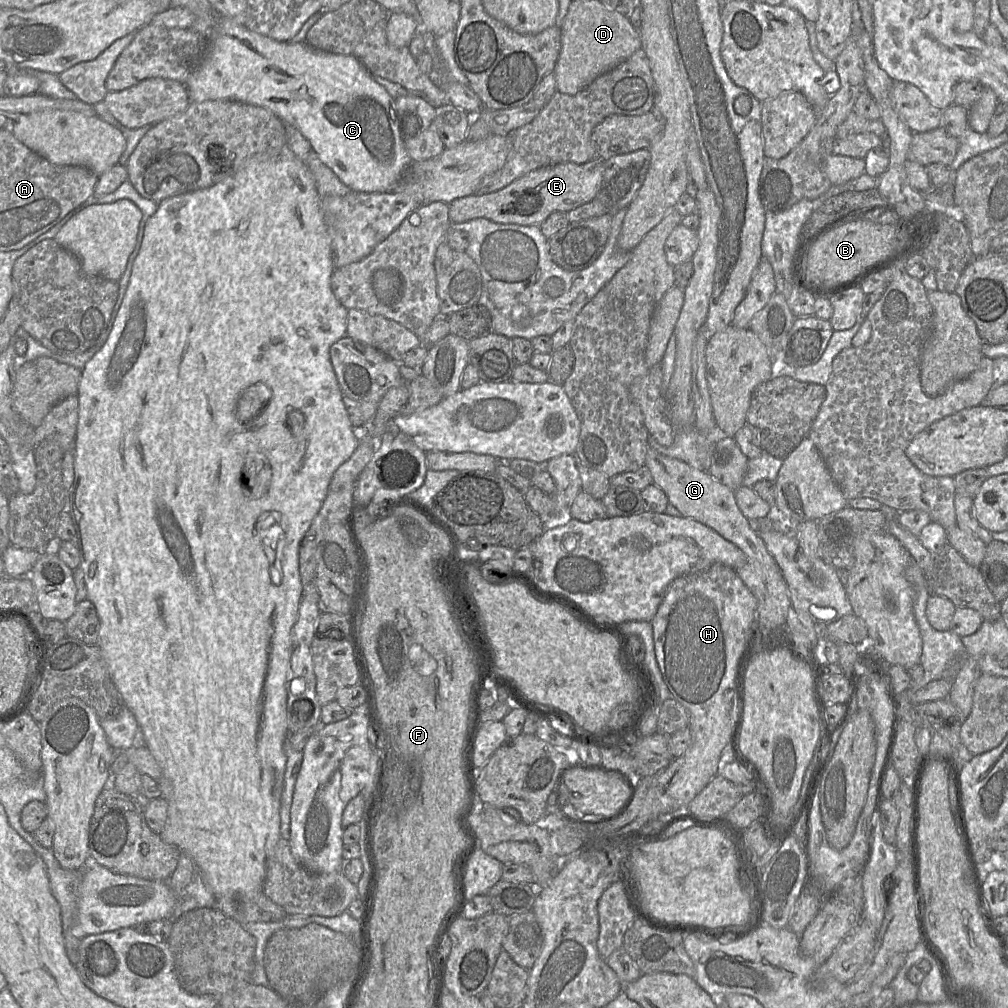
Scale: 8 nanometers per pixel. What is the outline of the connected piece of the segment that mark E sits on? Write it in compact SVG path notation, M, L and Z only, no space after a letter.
M594 159L584 164L565 162L533 170L508 186L488 194L472 194L449 203L451 222L461 223L486 218L496 223L540 225L555 211L570 210L595 199L604 175L604 160Z

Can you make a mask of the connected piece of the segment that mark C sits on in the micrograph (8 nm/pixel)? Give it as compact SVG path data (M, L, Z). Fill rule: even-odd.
M217 16L206 53L190 72L184 85L190 102L228 99L267 108L284 124L296 127L320 160L352 191L391 191L411 163L394 98L353 55L319 51L307 43L279 42L255 33L232 19Z

